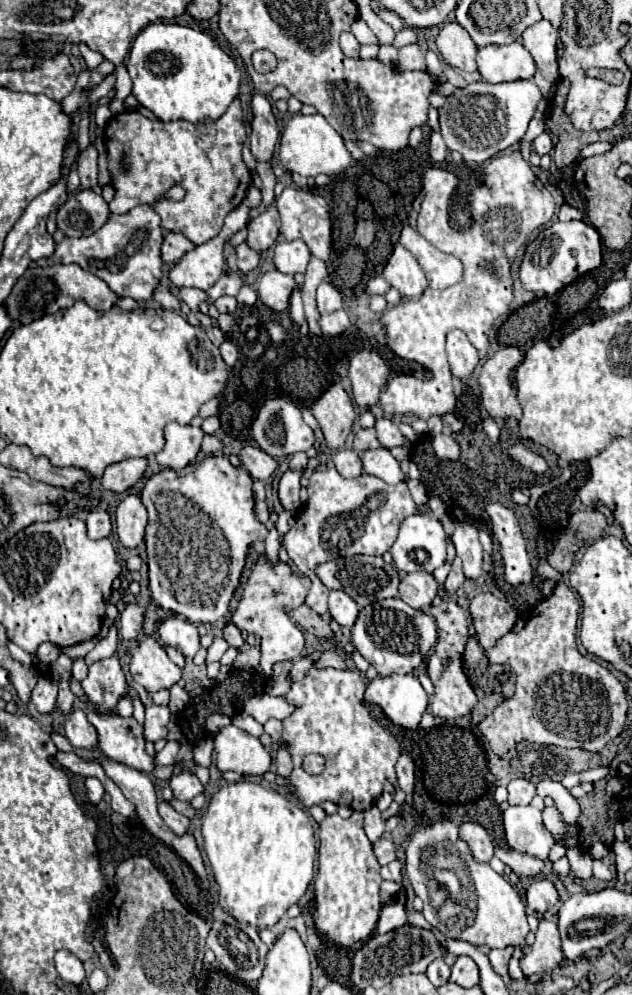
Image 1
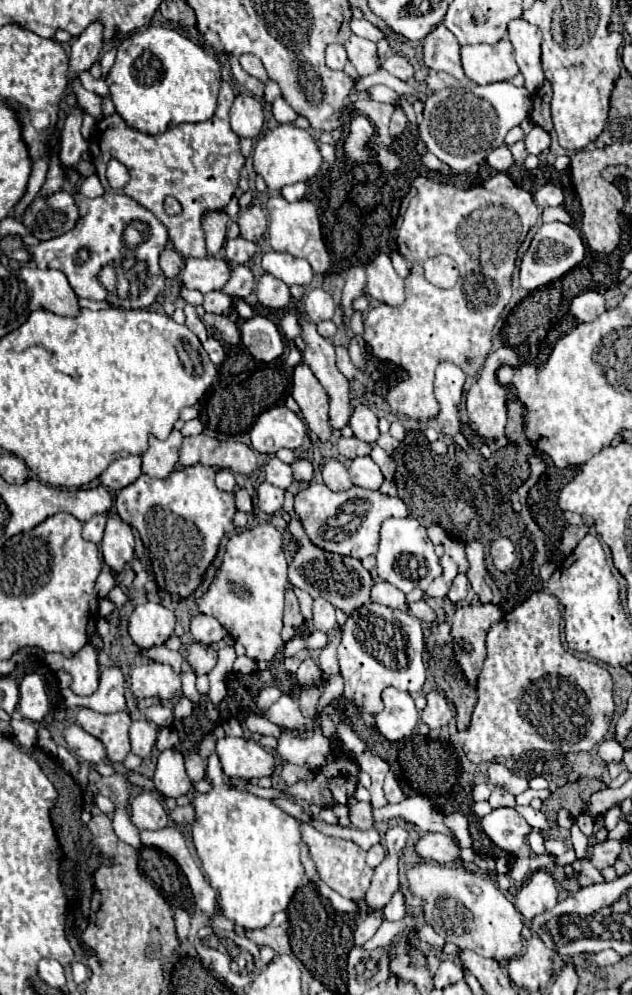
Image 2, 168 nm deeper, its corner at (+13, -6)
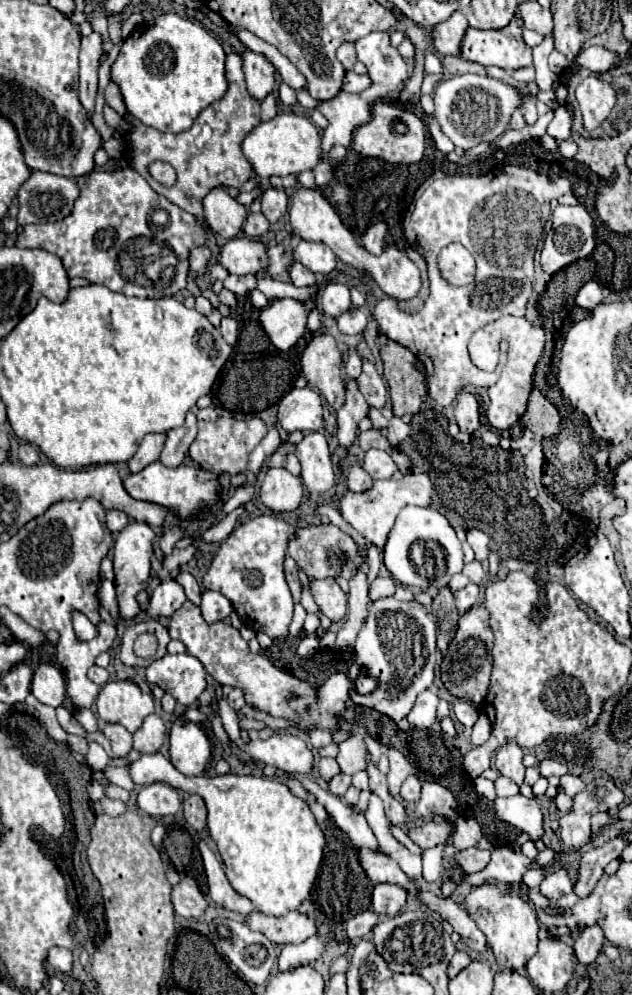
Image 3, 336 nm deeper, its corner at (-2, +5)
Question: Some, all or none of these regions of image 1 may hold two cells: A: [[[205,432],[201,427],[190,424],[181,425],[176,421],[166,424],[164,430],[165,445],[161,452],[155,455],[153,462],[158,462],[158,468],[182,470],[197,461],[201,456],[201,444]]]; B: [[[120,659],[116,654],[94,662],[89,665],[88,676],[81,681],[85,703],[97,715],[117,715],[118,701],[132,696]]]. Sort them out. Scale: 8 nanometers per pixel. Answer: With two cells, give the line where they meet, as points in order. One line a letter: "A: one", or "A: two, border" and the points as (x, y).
A: one
B: one

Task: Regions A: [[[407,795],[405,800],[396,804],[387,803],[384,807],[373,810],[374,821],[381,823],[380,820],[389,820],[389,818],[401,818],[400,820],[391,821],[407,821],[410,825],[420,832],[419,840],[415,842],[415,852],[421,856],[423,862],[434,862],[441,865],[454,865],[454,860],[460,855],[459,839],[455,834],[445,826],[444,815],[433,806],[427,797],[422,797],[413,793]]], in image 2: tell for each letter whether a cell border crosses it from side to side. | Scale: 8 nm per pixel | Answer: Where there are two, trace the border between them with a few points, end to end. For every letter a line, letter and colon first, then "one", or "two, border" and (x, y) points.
A: two, border (420, 832), (432, 830), (446, 834), (458, 846)

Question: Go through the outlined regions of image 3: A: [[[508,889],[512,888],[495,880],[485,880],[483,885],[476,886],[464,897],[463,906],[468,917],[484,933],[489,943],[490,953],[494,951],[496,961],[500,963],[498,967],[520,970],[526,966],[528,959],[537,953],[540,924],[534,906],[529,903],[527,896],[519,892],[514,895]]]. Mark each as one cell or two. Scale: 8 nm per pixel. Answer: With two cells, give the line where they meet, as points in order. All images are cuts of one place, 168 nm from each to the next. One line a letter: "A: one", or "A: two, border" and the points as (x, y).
A: one

